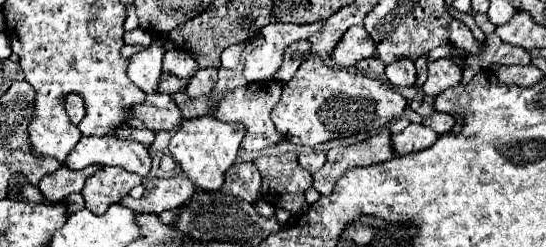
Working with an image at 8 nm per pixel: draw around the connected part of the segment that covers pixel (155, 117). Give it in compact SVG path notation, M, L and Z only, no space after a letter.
M165 93L147 95L145 103L141 103L141 107L137 107L137 115L141 115L141 119L145 119L145 123L127 123L127 125L147 127L151 131L161 131L161 129L171 131L183 119L181 109L177 107L175 99Z

